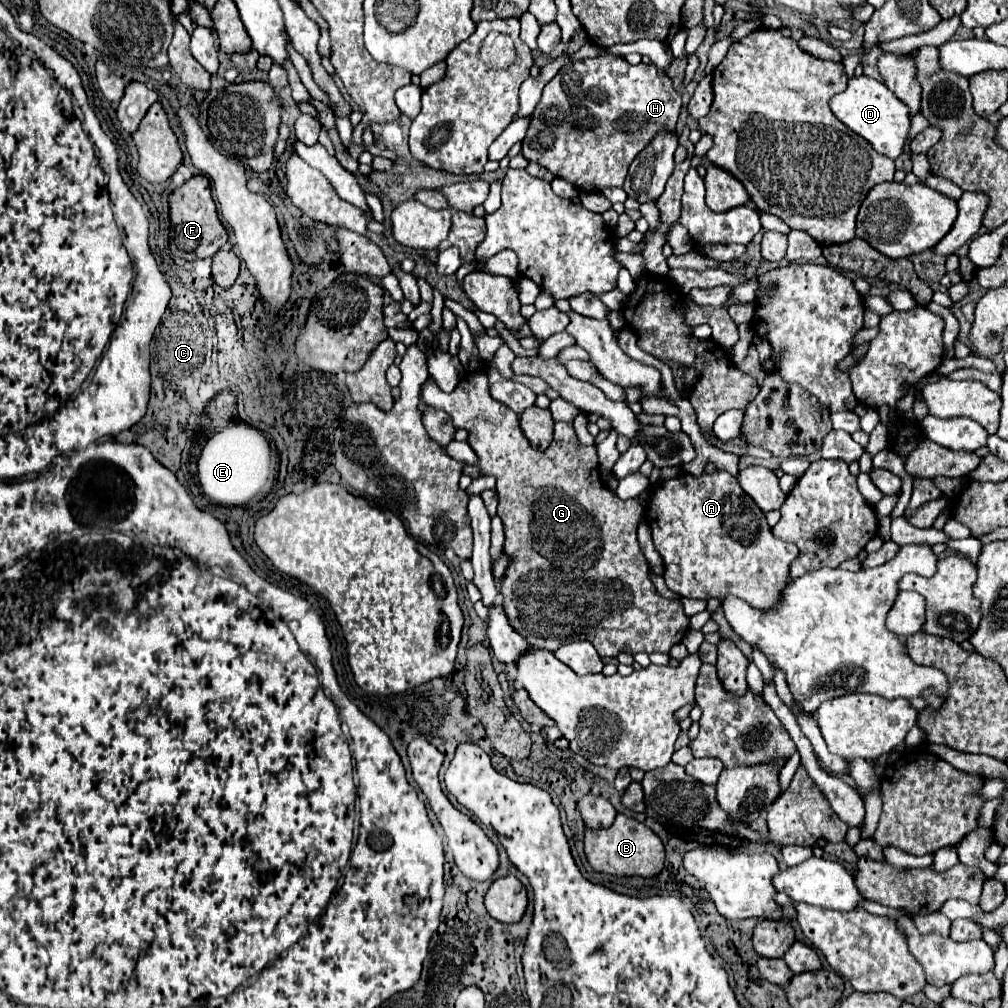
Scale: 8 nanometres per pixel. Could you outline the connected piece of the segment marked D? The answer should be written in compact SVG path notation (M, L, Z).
M868 76L852 78L848 82L848 88L830 100L830 108L834 116L842 120L852 132L868 140L878 154L888 156L892 160L902 154L910 134L910 108L902 104L896 94L890 92L882 82Z

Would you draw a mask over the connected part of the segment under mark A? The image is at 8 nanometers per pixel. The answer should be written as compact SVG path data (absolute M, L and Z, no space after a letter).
M704 472L702 476L678 474L672 480L658 482L650 486L644 518L652 530L652 540L656 550L664 560L664 580L666 586L686 598L724 598L726 594L734 594L740 600L748 602L754 608L768 610L780 602L780 588L788 582L788 566L798 556L798 548L792 542L778 540L768 522L766 514L756 506L756 502L740 488L738 480L724 472Z

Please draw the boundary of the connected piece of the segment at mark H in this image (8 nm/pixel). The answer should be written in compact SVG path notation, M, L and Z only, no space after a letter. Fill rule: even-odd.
M600 54L596 58L568 60L558 74L544 86L542 100L538 102L526 138L522 140L522 156L528 162L538 162L552 176L564 178L580 192L598 192L610 186L622 186L632 160L662 132L674 132L682 98L674 90L672 80L654 64L630 66L624 58Z

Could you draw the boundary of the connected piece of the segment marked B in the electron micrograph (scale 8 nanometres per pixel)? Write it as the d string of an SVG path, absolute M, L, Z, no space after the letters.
M618 814L614 824L606 830L586 830L584 836L584 854L590 866L596 872L612 874L612 876L642 876L652 878L658 876L664 868L664 846L662 840L644 824Z

